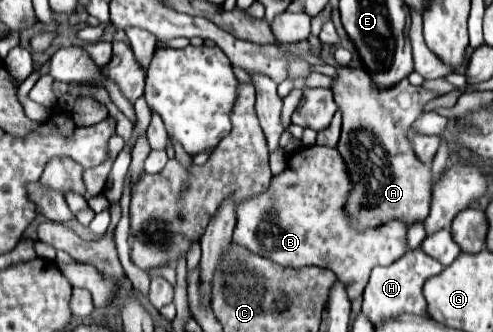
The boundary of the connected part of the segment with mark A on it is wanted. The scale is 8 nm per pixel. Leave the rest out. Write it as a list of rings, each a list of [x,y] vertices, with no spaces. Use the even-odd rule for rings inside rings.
[[[338,68],[332,92],[342,110],[342,136],[336,148],[354,182],[346,204],[352,224],[356,228],[376,228],[392,218],[406,224],[424,220],[430,208],[432,172],[430,164],[422,164],[414,156],[410,126],[422,114],[424,102],[436,96],[412,86],[408,78],[394,84],[394,88],[378,88],[364,68]],[[360,206],[368,208],[368,214],[360,214]]]

